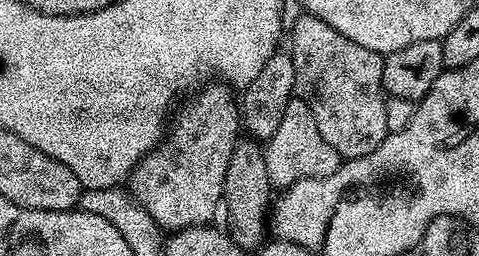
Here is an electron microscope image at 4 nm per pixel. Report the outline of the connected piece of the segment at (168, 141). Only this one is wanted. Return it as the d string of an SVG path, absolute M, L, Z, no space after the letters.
M207 83L195 100L173 113L174 121L172 116L162 141L128 177L130 196L167 233L209 225L213 221L210 219L220 212L228 158L232 158L232 150L240 139L240 104L235 93L233 96L229 91L233 92L225 83Z

